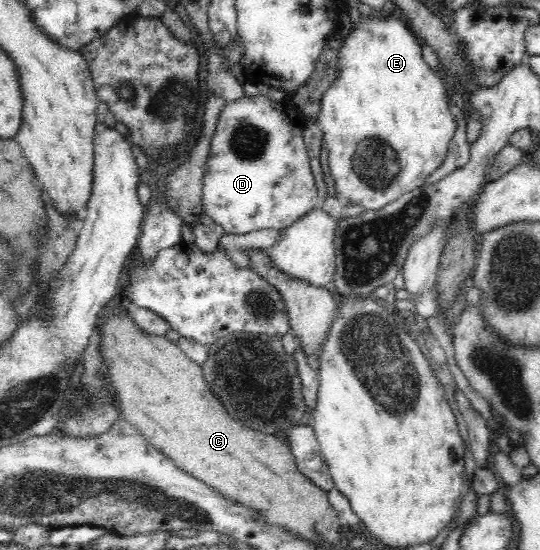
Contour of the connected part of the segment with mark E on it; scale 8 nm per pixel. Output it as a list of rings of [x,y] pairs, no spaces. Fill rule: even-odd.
[[[360,17],[356,28],[353,25],[351,28],[353,31],[347,35],[347,38],[344,40],[344,46],[340,51],[337,78],[322,96],[321,111],[317,122],[322,129],[322,140],[328,152],[329,172],[331,172],[331,178],[335,182],[335,196],[347,204],[359,204],[365,211],[374,211],[397,200],[403,194],[411,192],[413,189],[419,189],[426,184],[427,177],[431,176],[445,162],[447,146],[449,146],[449,142],[451,142],[451,138],[453,138],[456,130],[456,118],[451,114],[448,106],[449,87],[423,60],[422,48],[424,46],[421,41],[417,41],[416,34],[408,27],[402,17],[381,17],[376,20],[369,19],[369,17]]]

